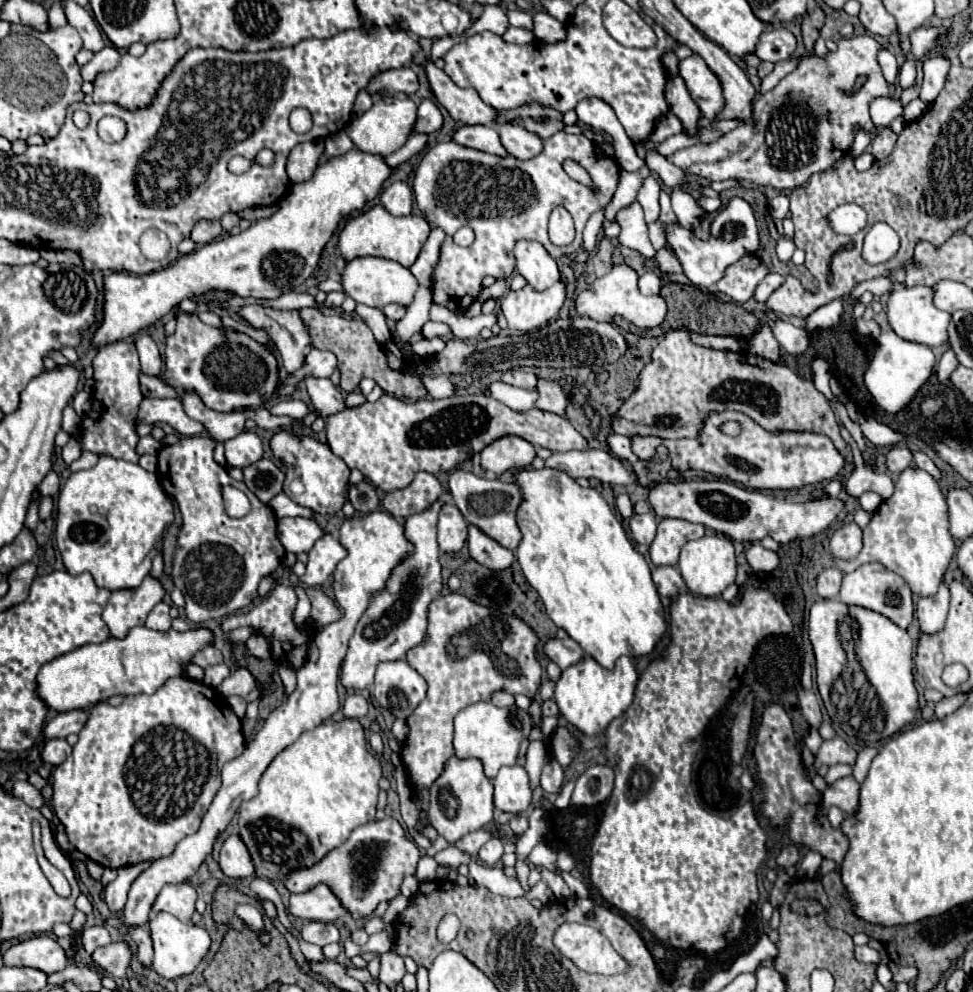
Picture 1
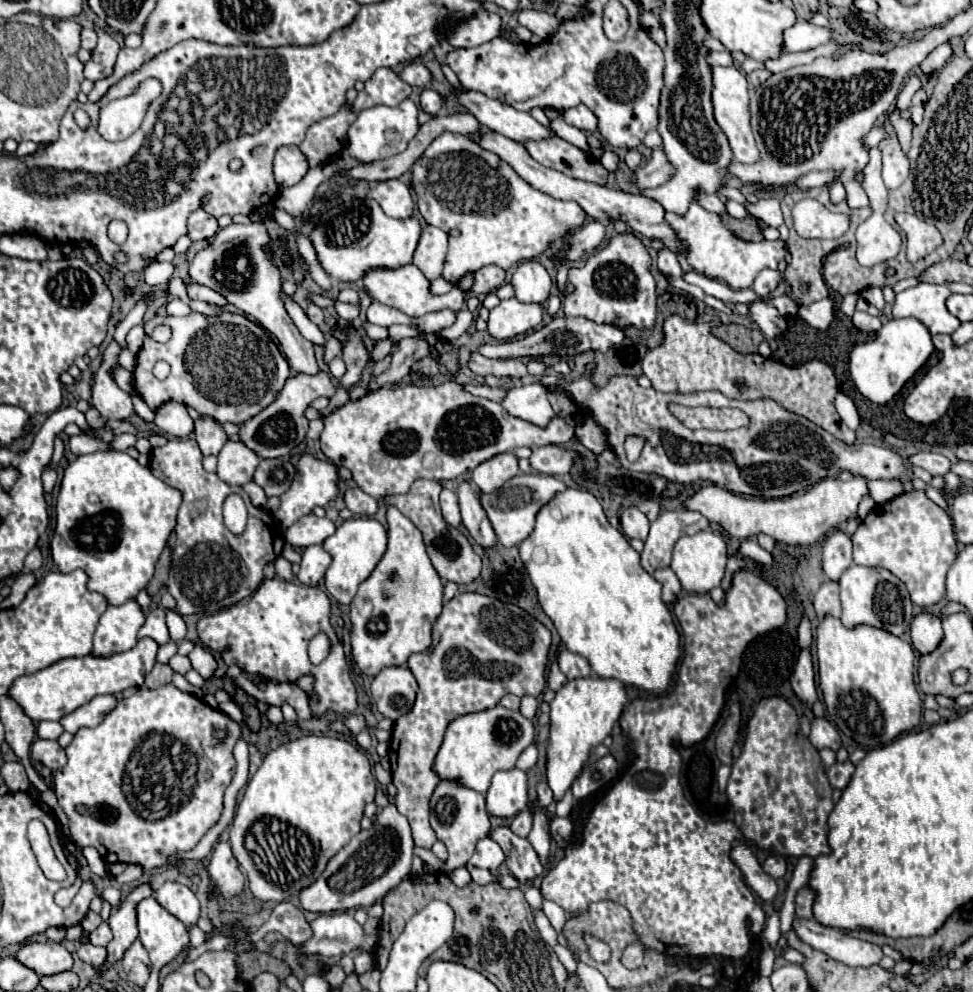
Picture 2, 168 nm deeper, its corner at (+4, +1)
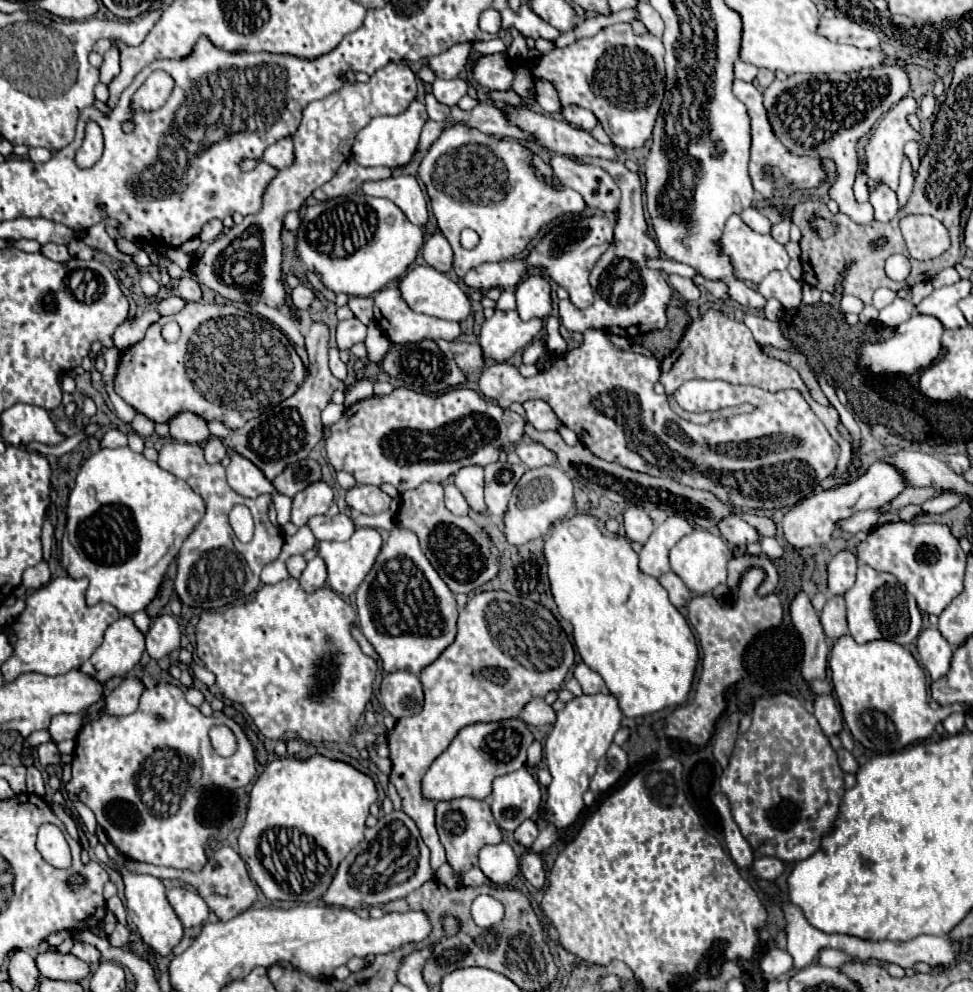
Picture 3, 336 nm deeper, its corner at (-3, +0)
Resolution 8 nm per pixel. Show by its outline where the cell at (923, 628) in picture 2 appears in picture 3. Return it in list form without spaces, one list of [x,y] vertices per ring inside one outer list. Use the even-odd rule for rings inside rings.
[[[928,627],[918,635],[918,653],[932,679],[940,679],[948,673],[954,653],[952,649],[954,647],[942,637],[938,629]]]

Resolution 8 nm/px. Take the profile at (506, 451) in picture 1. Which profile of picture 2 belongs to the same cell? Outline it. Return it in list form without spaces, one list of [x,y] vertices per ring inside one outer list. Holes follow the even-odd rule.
[[[505,452],[505,454],[497,454],[497,456],[485,460],[483,464],[479,464],[473,470],[471,478],[481,492],[495,492],[509,478],[513,478],[517,474],[519,474],[517,458],[511,452]]]

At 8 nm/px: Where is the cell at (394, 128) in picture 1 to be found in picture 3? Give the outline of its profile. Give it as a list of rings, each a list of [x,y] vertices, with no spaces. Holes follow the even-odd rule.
[[[412,101],[410,107],[400,115],[374,117],[364,129],[358,131],[356,143],[352,147],[352,155],[364,167],[378,167],[378,165],[392,167],[392,169],[402,167],[412,159],[416,145],[418,145],[418,139],[420,139],[420,131],[426,121],[428,121],[426,107],[420,101]]]

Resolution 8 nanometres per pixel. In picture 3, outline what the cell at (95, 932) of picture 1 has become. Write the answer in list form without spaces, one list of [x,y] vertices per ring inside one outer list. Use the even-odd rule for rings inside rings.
[[[118,923],[114,933],[108,935],[108,941],[110,941],[112,947],[126,947],[128,941],[130,941],[130,931],[122,923]]]

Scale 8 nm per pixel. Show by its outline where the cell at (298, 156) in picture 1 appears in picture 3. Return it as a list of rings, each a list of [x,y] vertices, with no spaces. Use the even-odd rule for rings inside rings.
[[[280,139],[274,145],[270,145],[264,153],[264,161],[270,163],[276,169],[286,169],[294,163],[294,143],[292,139]]]

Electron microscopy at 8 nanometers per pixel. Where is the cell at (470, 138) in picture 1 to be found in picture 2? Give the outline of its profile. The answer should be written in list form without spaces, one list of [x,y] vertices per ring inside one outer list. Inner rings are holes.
[[[483,130],[481,132],[481,142],[479,142],[485,150],[489,152],[495,152],[501,160],[505,160],[525,182],[529,182],[533,188],[557,198],[557,200],[575,200],[581,204],[581,208],[595,220],[599,222],[607,222],[607,220],[623,220],[629,224],[629,228],[633,232],[639,232],[647,238],[657,238],[661,240],[669,250],[675,250],[675,252],[683,252],[683,242],[677,240],[675,232],[671,230],[671,226],[665,222],[663,214],[665,210],[651,198],[645,198],[643,194],[627,194],[627,192],[621,192],[621,190],[611,190],[607,186],[599,186],[599,184],[591,184],[591,182],[585,182],[585,180],[575,180],[575,178],[569,178],[557,170],[551,170],[551,168],[545,168],[543,164],[539,164],[537,160],[533,160],[527,152],[527,148],[523,144],[517,144],[515,140],[509,140],[493,130]]]

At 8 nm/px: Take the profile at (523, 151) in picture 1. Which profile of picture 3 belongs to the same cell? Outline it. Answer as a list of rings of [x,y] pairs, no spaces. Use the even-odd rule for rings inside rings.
[[[552,155],[550,165],[562,185],[576,189],[588,207],[602,209],[604,213],[614,213],[618,209],[620,189],[602,167],[578,163],[568,155]]]

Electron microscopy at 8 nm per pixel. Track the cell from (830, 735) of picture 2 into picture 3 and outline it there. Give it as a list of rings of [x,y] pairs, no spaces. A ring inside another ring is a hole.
[[[816,695],[814,717],[818,719],[818,723],[820,723],[826,737],[838,735],[842,731],[842,727],[844,727],[842,713],[838,711],[836,701],[832,699],[832,695]]]

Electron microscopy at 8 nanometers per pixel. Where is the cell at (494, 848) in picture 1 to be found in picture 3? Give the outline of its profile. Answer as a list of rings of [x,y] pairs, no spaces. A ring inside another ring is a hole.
[[[504,841],[486,845],[480,849],[480,869],[494,885],[508,885],[510,879],[518,873],[518,857]]]

